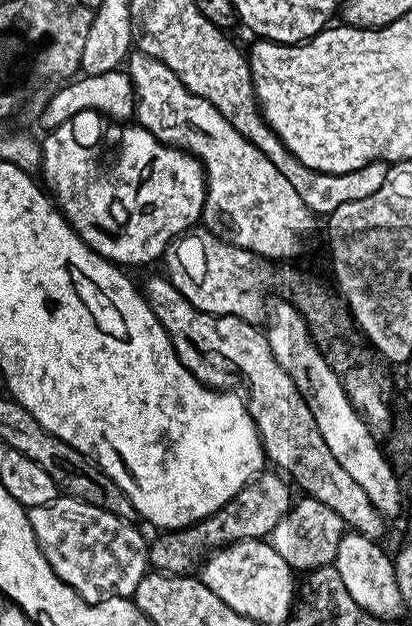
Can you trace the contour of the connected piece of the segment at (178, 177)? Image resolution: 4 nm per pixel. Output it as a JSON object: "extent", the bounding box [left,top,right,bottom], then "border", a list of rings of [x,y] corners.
{"extent":[41,110,207,268],"border":[[[82,110],[77,112],[77,116],[65,120],[65,124],[50,131],[46,137],[41,142],[42,181],[53,195],[55,205],[62,210],[67,223],[79,233],[88,248],[108,262],[128,268],[143,266],[158,258],[160,261],[172,243],[188,233],[199,217],[204,217],[207,176],[199,159],[174,146],[158,142],[144,126],[124,124],[95,110]]]}

